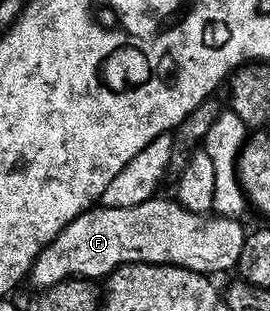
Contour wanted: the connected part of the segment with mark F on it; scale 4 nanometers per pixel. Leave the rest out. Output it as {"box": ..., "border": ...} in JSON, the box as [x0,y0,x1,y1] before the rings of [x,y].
{"box":[28,195,248,291],"border":[[[162,195],[136,207],[95,207],[77,217],[38,256],[28,281],[38,291],[71,279],[89,279],[98,283],[122,265],[175,265],[203,275],[226,273],[229,269],[234,271],[248,236],[248,229],[240,222],[221,215],[207,219],[203,214],[188,212],[177,200],[165,201]]]}

